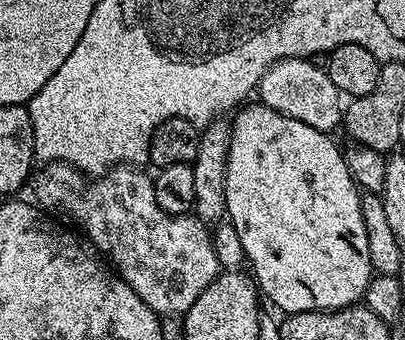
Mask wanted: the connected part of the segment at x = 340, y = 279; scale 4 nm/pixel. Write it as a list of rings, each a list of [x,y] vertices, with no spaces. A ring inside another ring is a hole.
[[[260,101],[253,102],[242,106],[232,116],[234,119],[231,119],[231,145],[227,153],[227,209],[225,213],[228,222],[233,224],[235,233],[239,233],[239,241],[243,241],[243,253],[247,260],[247,267],[260,294],[264,298],[266,295],[281,310],[281,313],[291,315],[304,311],[337,311],[341,307],[360,304],[364,300],[369,280],[373,278],[375,272],[371,257],[368,255],[367,226],[364,225],[364,213],[361,208],[363,195],[347,169],[342,148],[340,146],[337,148],[329,140],[332,138],[326,132],[311,129],[311,125],[303,125],[303,121],[295,121],[295,117],[287,117]]]

